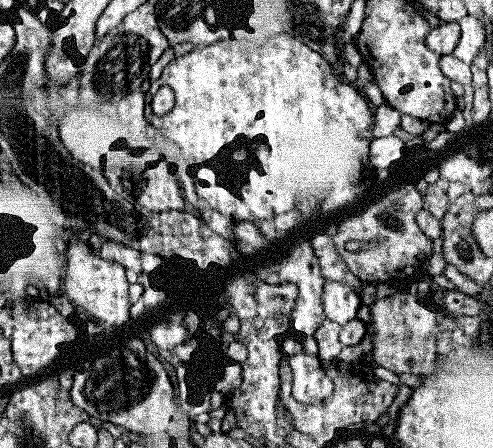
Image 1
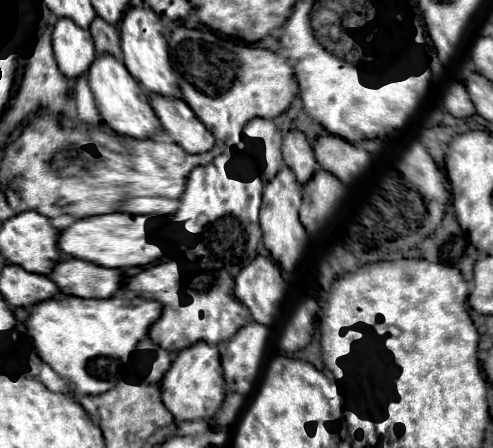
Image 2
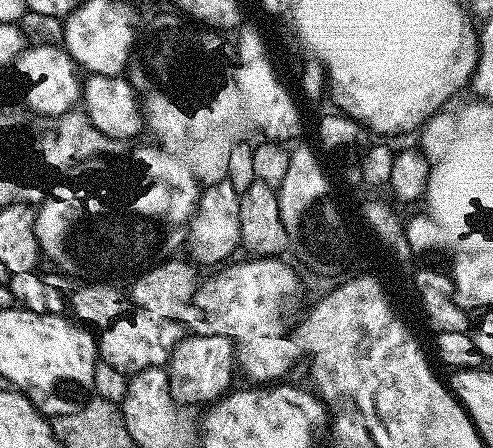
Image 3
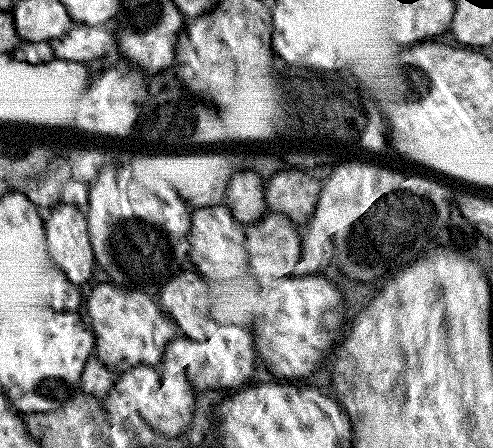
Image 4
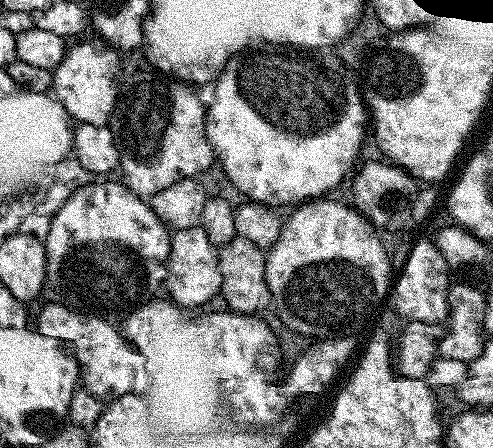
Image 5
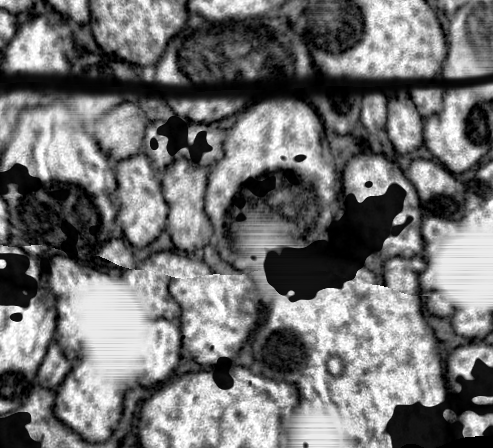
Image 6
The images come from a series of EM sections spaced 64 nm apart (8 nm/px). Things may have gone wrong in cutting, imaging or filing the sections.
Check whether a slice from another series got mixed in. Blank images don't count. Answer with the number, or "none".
1

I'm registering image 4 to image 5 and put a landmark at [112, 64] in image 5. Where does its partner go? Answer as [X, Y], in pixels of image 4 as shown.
[137, 87]

